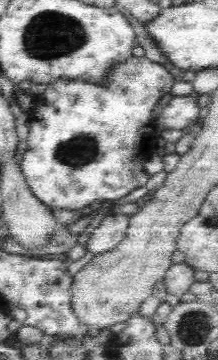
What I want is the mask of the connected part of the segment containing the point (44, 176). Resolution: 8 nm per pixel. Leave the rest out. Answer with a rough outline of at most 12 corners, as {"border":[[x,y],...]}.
{"border":[[140,53],[51,81],[20,162],[50,210],[145,186],[177,80]]}

